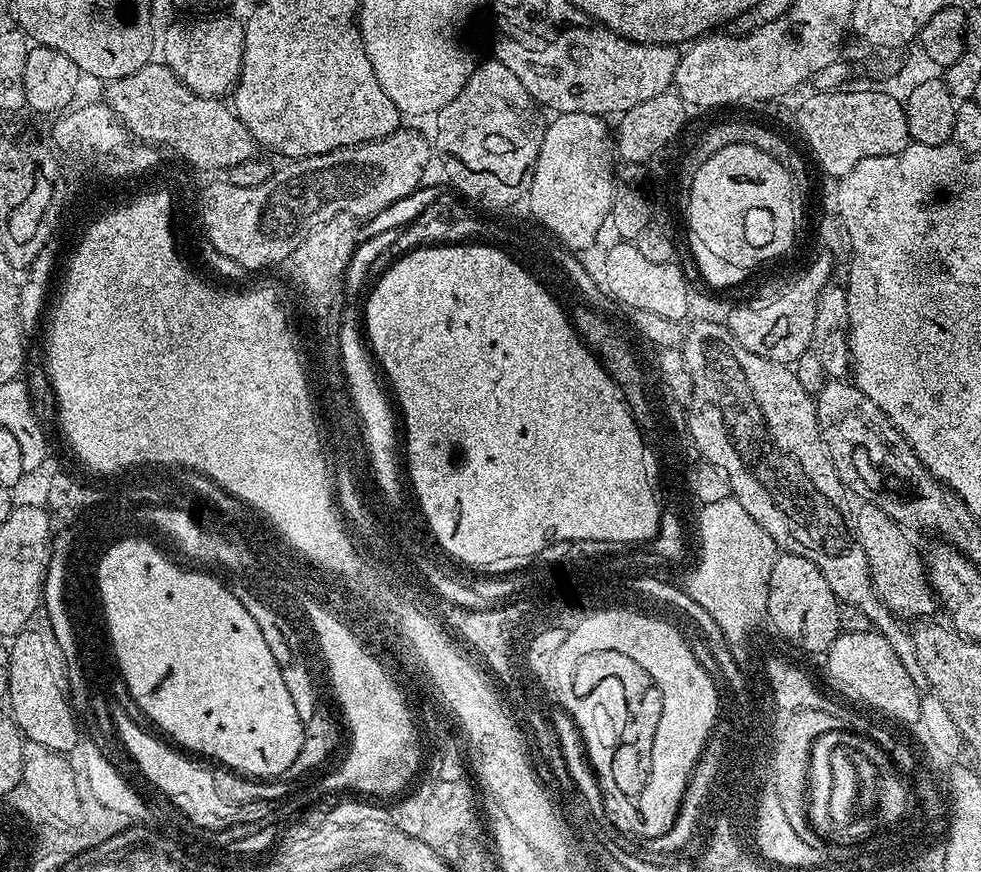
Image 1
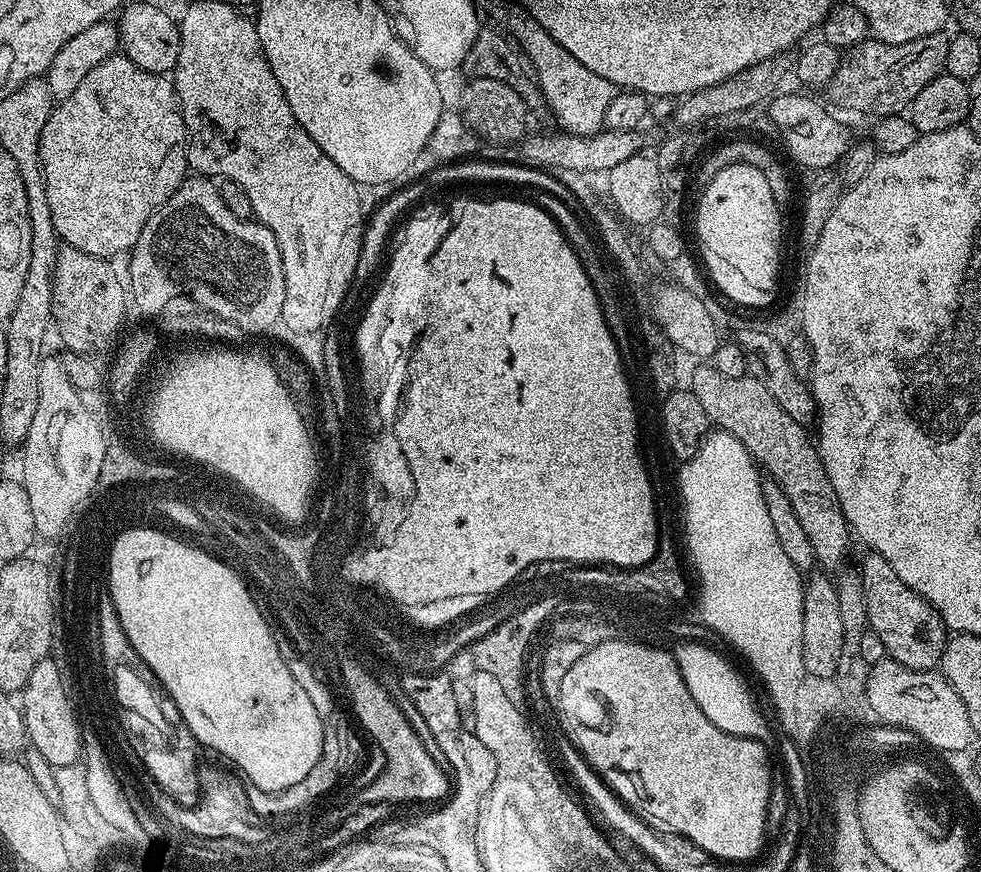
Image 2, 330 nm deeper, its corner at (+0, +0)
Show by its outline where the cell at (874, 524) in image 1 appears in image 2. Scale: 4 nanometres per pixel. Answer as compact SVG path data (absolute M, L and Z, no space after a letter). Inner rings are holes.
M869 551L868 557L858 565L862 578L862 590L866 594L866 614L868 627L882 638L885 653L902 666L910 670L933 671L939 665L944 647L950 639L938 610L926 602L898 574L894 574L894 566L886 562L886 558L877 552Z

